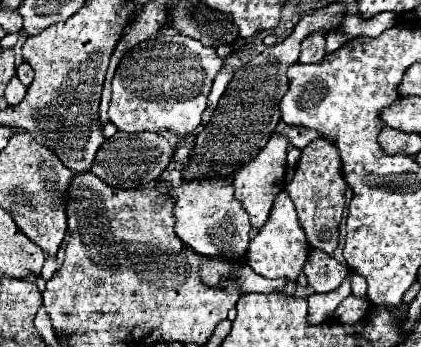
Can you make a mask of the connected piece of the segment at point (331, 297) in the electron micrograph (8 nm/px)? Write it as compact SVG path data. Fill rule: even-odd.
M346 276L346 280L330 294L310 294L308 296L308 324L322 324L332 320L332 314L336 310L336 306L350 296L350 278Z

